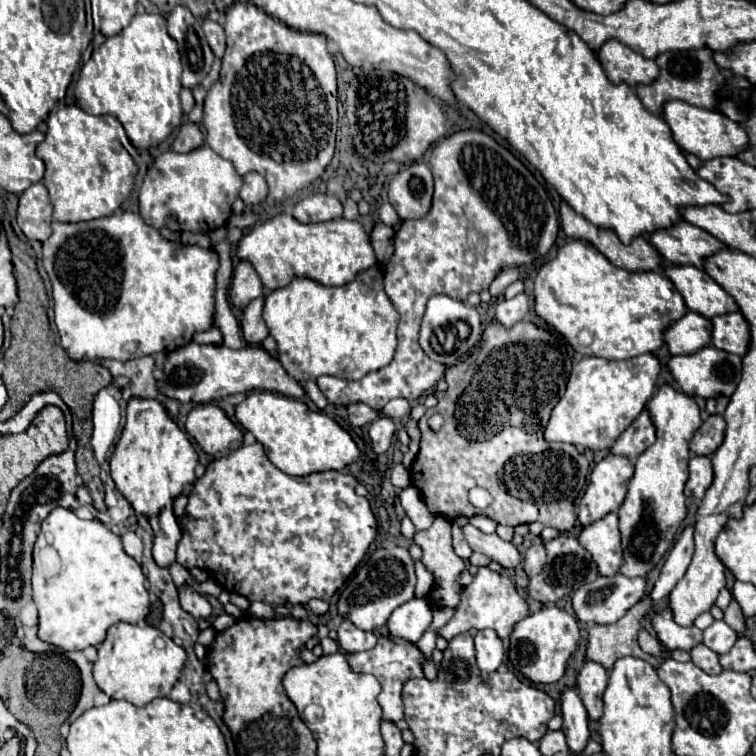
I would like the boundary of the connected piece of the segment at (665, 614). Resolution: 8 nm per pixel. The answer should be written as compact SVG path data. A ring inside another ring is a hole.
M668 608L658 610L652 618L652 626L660 638L660 642L668 650L690 650L702 640L702 632L696 626L682 628L672 620L672 614Z

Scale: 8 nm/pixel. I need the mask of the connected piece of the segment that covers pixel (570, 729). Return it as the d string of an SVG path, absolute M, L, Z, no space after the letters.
M570 688L562 694L562 718L564 726L562 732L566 736L568 748L572 754L584 752L588 740L590 740L590 730L588 730L588 712L578 698L576 690Z

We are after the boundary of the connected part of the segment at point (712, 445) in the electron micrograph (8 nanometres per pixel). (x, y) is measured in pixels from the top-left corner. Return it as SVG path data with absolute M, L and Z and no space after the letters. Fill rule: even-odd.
M718 414L708 416L702 422L702 426L694 432L694 436L690 440L690 450L694 454L702 454L702 456L714 454L716 448L722 444L724 428L726 428L726 422L722 416L718 416Z

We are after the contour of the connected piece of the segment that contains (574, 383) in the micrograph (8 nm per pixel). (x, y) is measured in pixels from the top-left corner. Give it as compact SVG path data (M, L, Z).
M640 354L628 360L606 360L596 356L582 358L568 378L560 402L550 414L544 438L548 442L570 442L586 450L610 450L614 440L646 408L656 390L660 362L654 354Z

